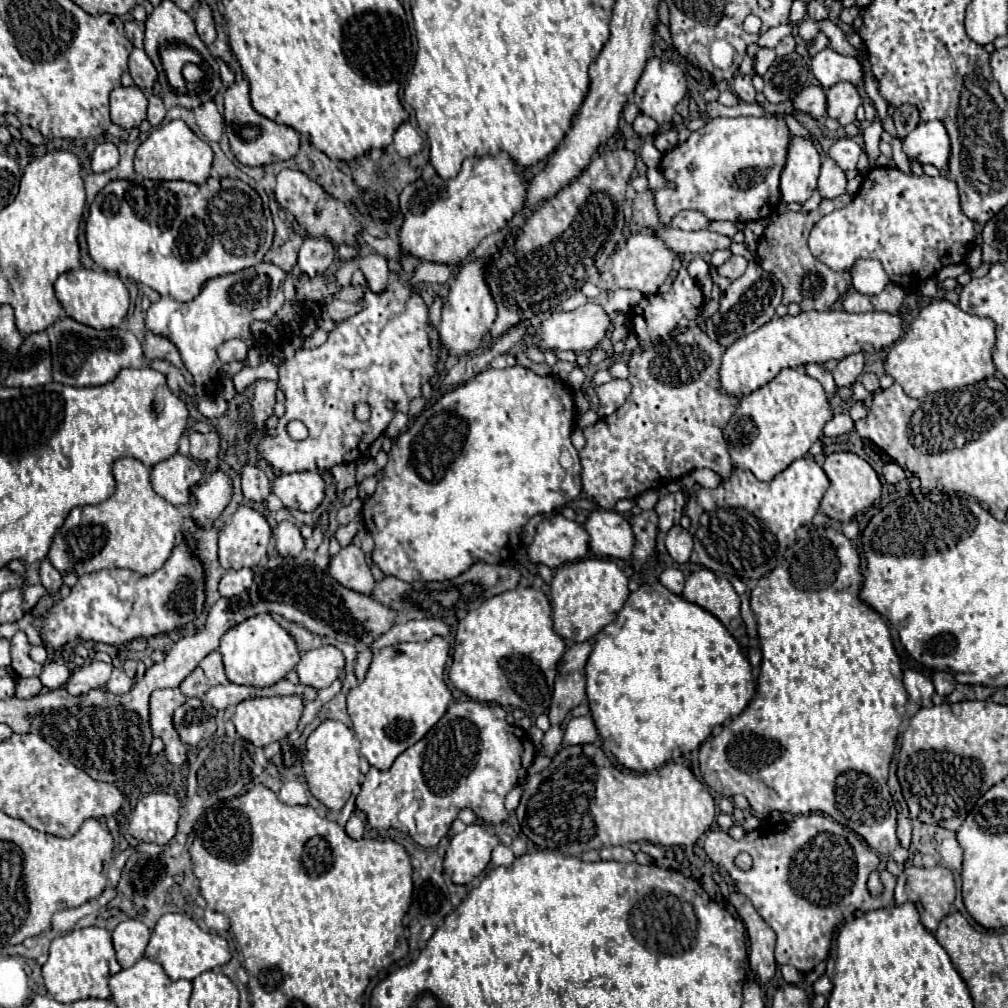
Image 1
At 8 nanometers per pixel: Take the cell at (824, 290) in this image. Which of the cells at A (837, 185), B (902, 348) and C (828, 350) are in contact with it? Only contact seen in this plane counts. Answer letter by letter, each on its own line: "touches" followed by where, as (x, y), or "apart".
A: touches (834, 197)
B: apart
C: touches (816, 310)

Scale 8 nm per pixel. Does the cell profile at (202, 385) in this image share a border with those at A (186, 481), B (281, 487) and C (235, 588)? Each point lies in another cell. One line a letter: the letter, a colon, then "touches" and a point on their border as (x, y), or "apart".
A: apart
B: apart
C: apart

